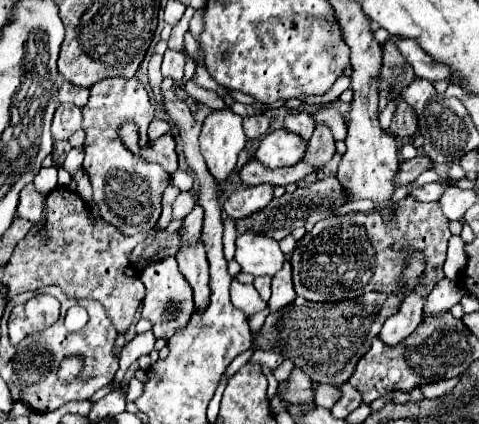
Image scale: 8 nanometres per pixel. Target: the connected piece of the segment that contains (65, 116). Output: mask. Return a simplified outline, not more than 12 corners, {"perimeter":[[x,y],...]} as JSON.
{"perimeter":[[62,103],[52,121],[54,143],[82,127],[82,111]]}

